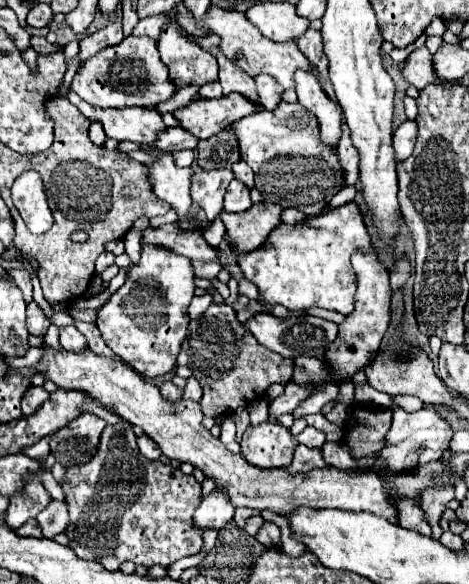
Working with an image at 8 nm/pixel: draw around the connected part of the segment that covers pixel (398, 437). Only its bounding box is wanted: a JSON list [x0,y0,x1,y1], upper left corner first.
[355,384,453,472]

